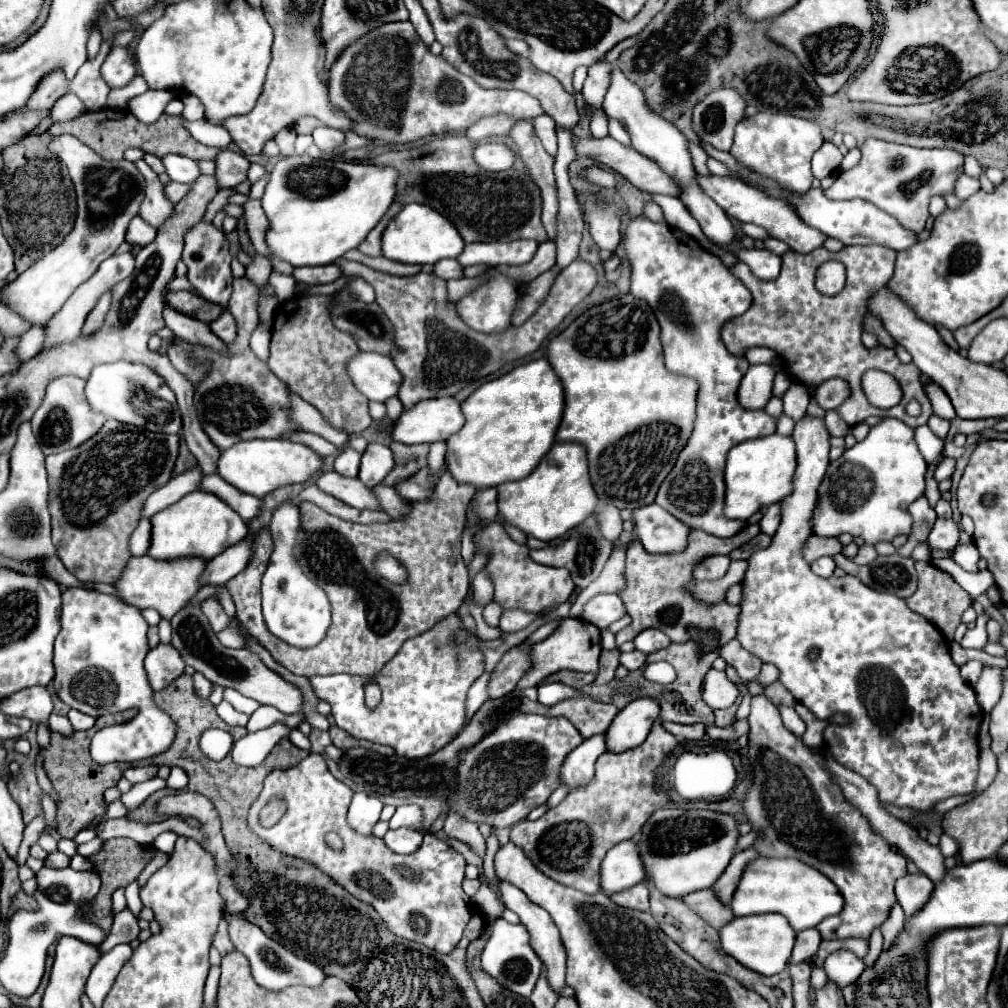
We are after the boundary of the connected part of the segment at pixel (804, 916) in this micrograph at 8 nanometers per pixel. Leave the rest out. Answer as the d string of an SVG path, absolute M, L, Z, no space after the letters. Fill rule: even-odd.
M754 859L740 877L736 887L736 895L732 895L730 909L736 917L756 915L756 913L780 913L788 919L794 931L810 929L820 923L820 919L836 915L842 911L844 899L836 885L816 871L814 867L798 861L798 859Z

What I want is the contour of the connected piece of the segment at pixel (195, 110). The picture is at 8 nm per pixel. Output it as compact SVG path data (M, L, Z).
M180 93L180 99L182 99L182 103L184 103L184 111L182 111L182 115L184 115L188 121L204 119L204 105L200 103L200 99L196 99L196 95Z

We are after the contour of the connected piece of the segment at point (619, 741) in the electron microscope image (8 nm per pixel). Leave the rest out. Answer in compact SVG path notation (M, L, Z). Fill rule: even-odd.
M650 697L632 699L618 715L612 719L606 735L606 751L622 753L638 747L650 733L654 719L658 717L658 703Z

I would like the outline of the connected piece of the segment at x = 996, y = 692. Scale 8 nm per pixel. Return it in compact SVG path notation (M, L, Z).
M984 667L974 691L976 691L982 711L990 713L990 709L996 705L996 699L1000 699L1002 695L1002 669Z

